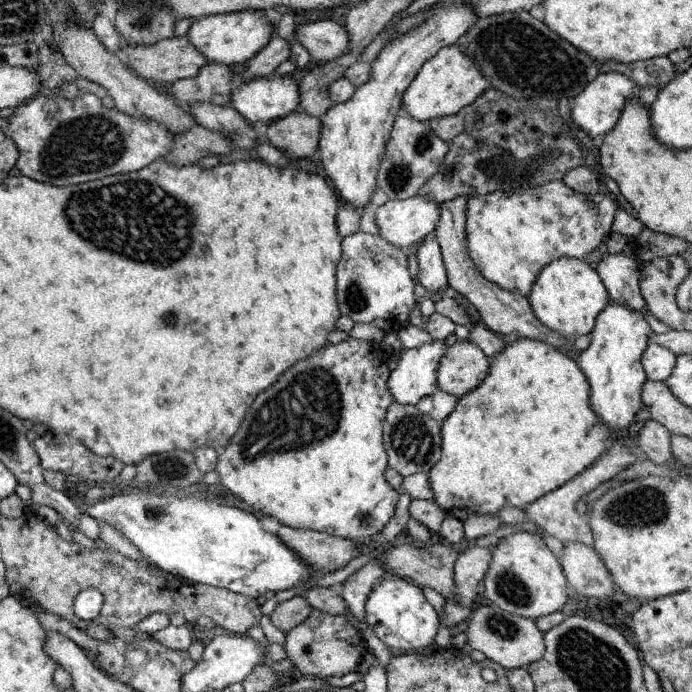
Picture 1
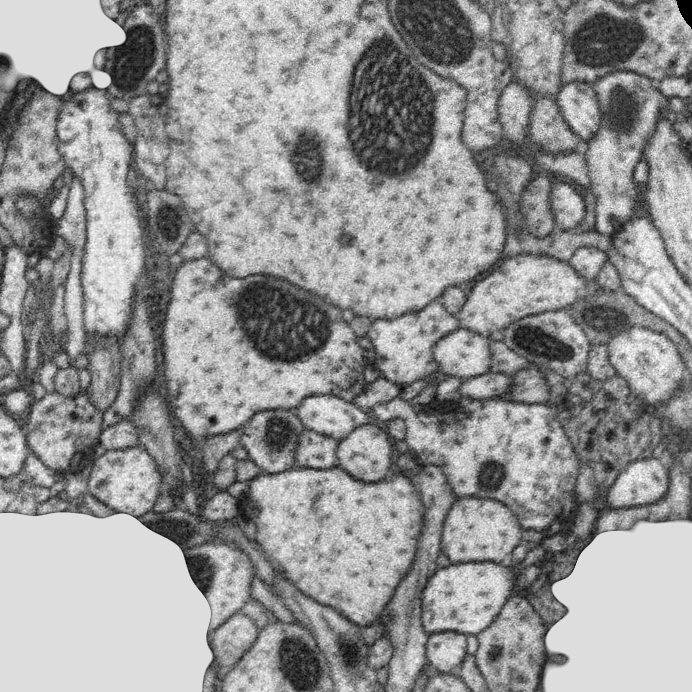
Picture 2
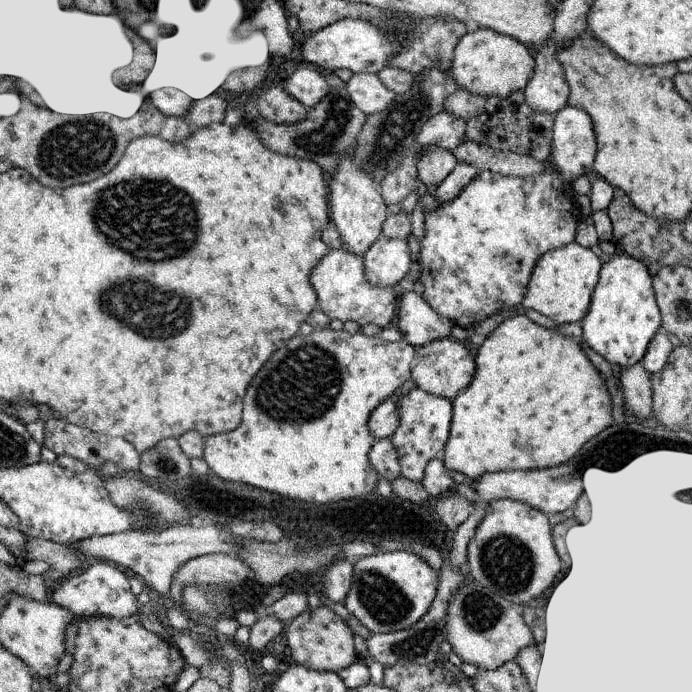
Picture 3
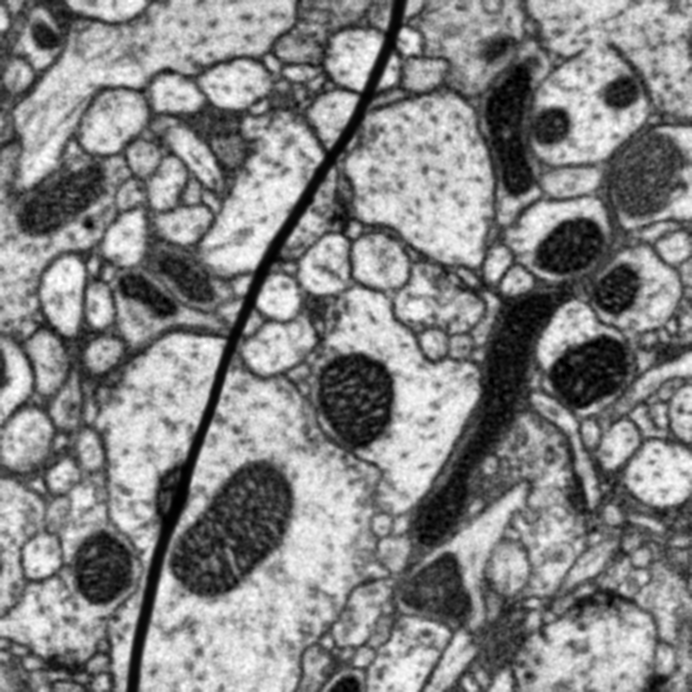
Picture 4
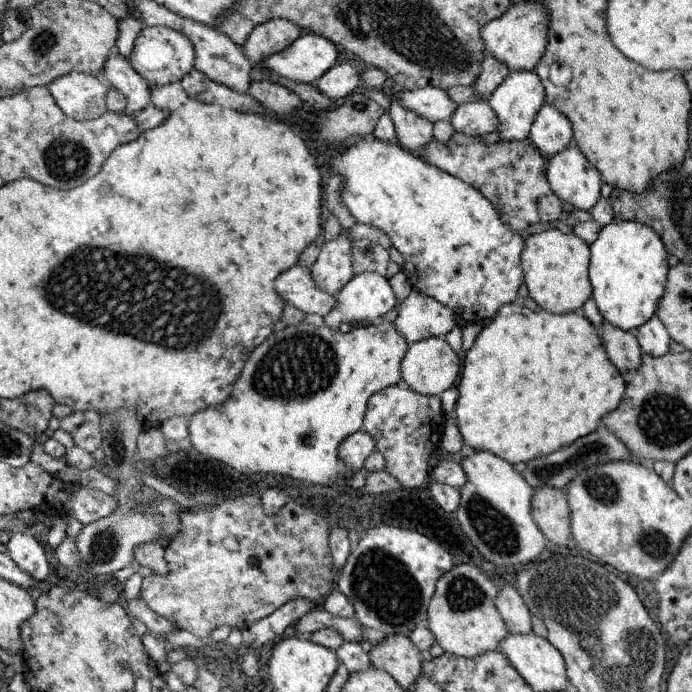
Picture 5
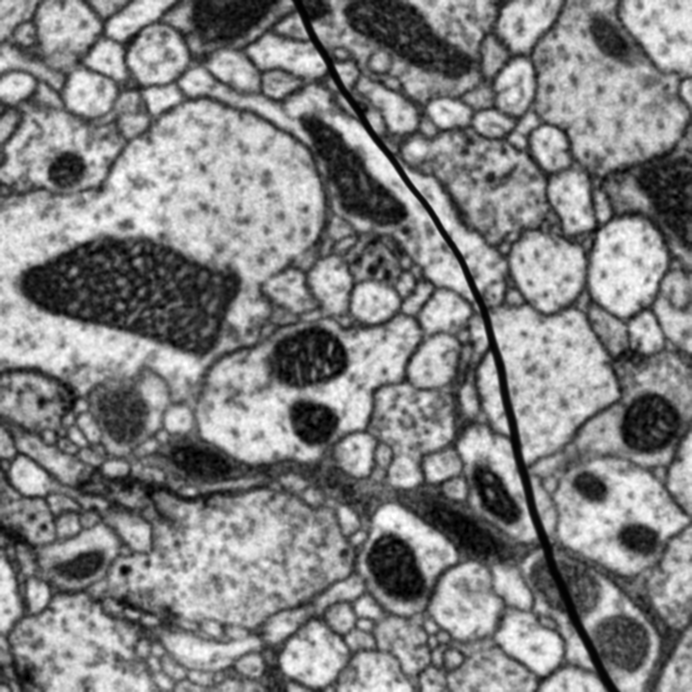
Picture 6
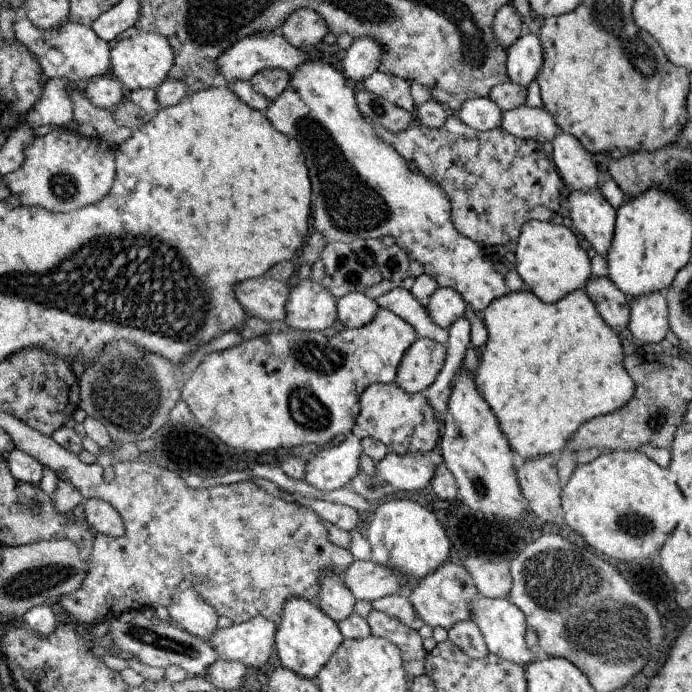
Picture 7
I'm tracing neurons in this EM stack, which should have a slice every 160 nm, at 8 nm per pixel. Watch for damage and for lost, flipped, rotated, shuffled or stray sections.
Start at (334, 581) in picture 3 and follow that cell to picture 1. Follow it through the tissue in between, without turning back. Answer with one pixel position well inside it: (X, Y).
(356, 590)

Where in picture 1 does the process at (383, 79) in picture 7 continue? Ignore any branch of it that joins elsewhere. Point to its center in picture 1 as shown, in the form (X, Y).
(504, 313)

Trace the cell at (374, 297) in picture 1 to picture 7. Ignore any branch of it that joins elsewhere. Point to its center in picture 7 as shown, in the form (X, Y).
(264, 299)

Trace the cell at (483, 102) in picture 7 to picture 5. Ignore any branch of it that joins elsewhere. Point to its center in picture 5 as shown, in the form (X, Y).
(431, 103)

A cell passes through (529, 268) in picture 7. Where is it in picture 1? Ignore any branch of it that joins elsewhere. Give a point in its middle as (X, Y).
(568, 296)

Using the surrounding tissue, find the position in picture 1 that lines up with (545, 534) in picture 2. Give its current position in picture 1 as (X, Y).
(593, 228)

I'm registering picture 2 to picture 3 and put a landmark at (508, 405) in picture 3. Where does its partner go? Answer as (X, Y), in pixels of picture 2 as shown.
(350, 518)

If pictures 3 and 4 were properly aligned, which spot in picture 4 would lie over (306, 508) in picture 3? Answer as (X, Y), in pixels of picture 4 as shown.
(487, 424)

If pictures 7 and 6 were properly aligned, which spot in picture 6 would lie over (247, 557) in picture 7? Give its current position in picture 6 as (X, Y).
(253, 554)

